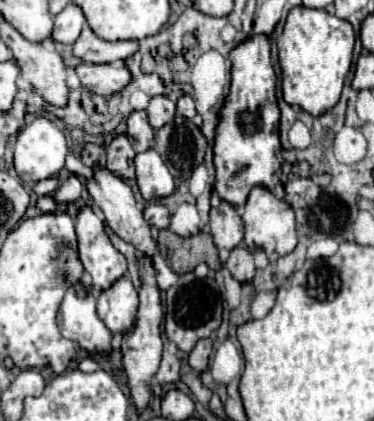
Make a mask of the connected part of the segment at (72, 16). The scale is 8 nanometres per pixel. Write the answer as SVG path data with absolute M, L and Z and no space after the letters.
M66 5L56 17L54 17L54 31L52 39L56 43L74 43L80 37L80 31L84 27L86 19L80 7L76 5Z

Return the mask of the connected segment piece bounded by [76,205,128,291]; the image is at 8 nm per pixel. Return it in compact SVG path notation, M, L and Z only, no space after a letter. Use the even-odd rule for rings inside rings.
M84 205L76 215L76 235L80 261L84 269L90 271L96 289L108 289L126 273L128 263L124 255L112 245L104 231L104 221L88 205Z

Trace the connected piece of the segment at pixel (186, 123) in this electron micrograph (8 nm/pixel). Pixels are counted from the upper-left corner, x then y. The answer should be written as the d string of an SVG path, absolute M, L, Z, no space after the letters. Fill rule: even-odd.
M176 113L170 123L158 129L154 151L158 151L164 165L176 179L188 179L194 167L204 161L206 139L190 119Z

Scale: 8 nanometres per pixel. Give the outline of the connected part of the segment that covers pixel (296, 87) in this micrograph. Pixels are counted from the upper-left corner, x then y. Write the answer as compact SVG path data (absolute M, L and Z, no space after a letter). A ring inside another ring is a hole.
M294 7L288 13L282 35L278 37L278 59L282 69L282 91L288 105L298 105L312 117L330 111L342 93L344 77L350 71L354 29L346 19L338 19L324 9Z

